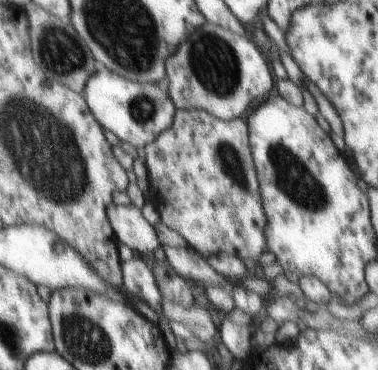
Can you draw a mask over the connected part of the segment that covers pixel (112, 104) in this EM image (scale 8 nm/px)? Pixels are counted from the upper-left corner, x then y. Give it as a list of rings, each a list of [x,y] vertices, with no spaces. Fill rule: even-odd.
[[[100,67],[88,80],[83,96],[102,128],[110,130],[120,141],[130,142],[135,148],[148,146],[172,127],[178,109],[169,91],[158,83],[133,81],[104,67]]]

